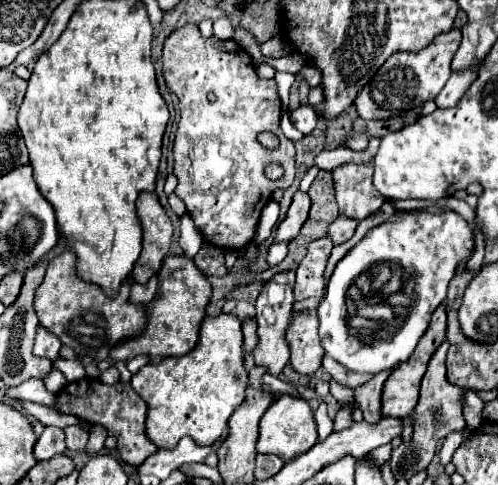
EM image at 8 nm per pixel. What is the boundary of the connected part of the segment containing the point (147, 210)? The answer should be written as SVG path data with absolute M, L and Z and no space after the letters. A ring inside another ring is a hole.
M142 192L136 206L144 236L142 236L142 254L132 270L132 278L136 282L146 284L160 270L162 260L170 250L172 224L154 192Z

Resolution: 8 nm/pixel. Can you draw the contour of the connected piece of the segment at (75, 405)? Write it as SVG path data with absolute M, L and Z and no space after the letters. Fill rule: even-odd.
M82 378L78 382L70 382L64 390L56 394L54 410L60 414L72 414L76 418L82 418L90 424L100 424L108 430L110 436L118 440L118 454L120 460L128 466L140 466L150 454L158 452L158 448L148 440L144 432L144 420L146 420L146 402L132 390L130 384L116 382L112 386L98 382L96 378Z

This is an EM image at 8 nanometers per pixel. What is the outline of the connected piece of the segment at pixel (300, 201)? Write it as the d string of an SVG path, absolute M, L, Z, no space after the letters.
M298 190L294 194L294 200L288 209L284 222L278 224L278 236L276 236L276 242L282 242L282 240L292 240L294 236L298 236L302 224L306 222L308 218L308 212L310 212L310 196L302 190Z

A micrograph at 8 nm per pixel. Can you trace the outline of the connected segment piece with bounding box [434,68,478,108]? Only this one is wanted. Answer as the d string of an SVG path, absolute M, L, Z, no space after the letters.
M470 68L466 72L454 72L448 80L448 84L444 86L444 90L434 98L438 108L452 108L460 102L460 98L464 96L466 88L474 82L474 78L478 76L478 68Z

